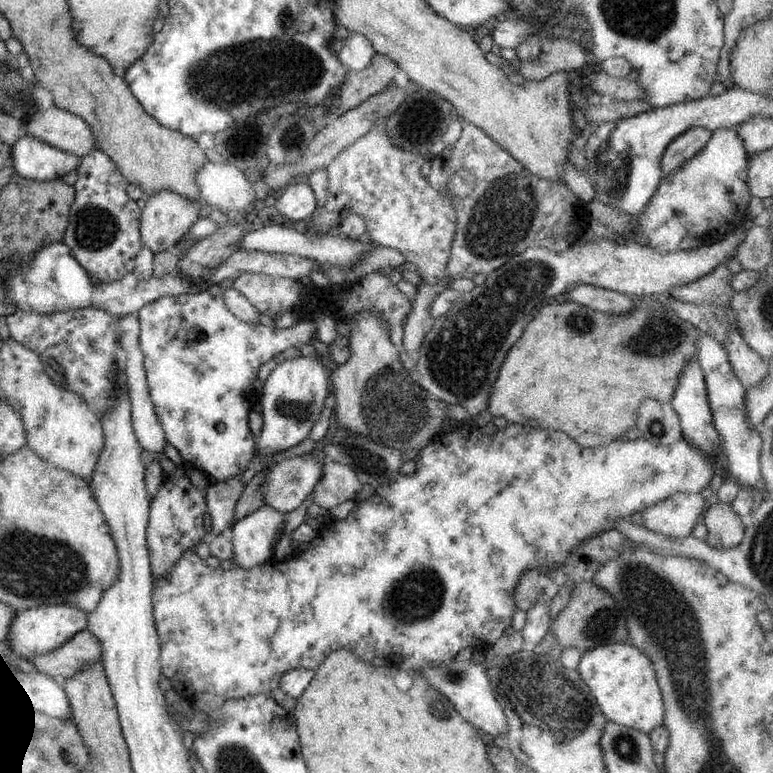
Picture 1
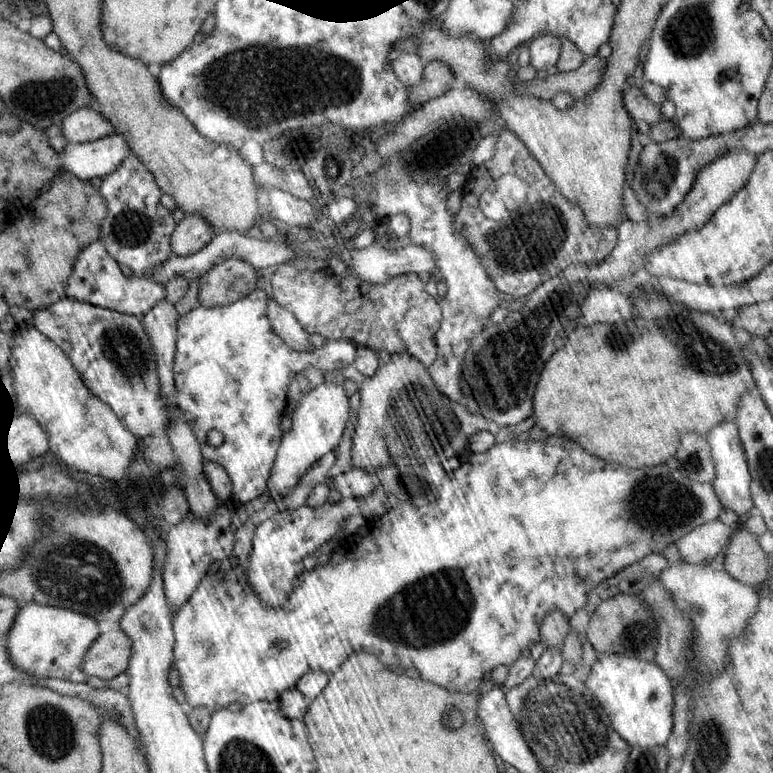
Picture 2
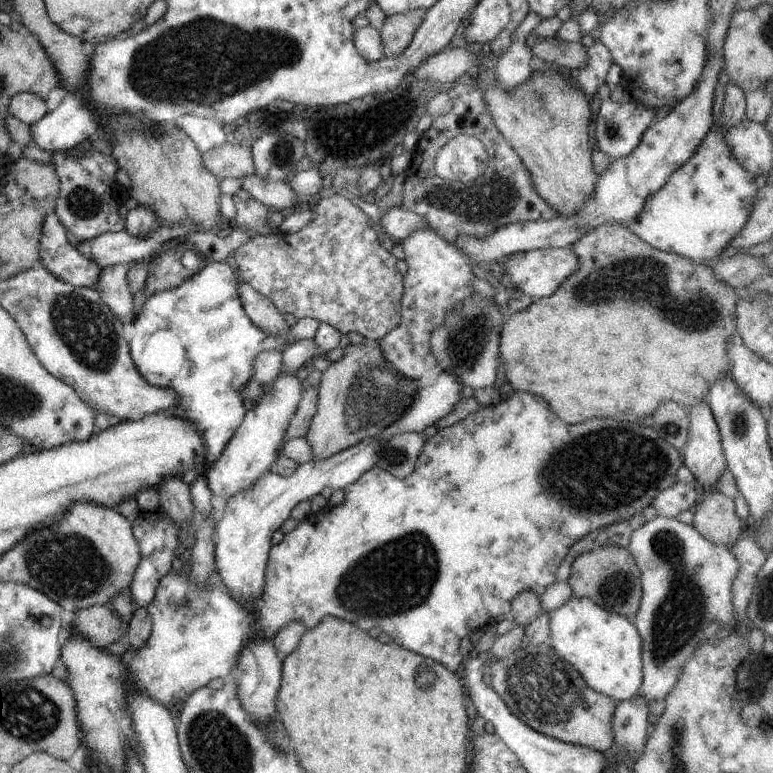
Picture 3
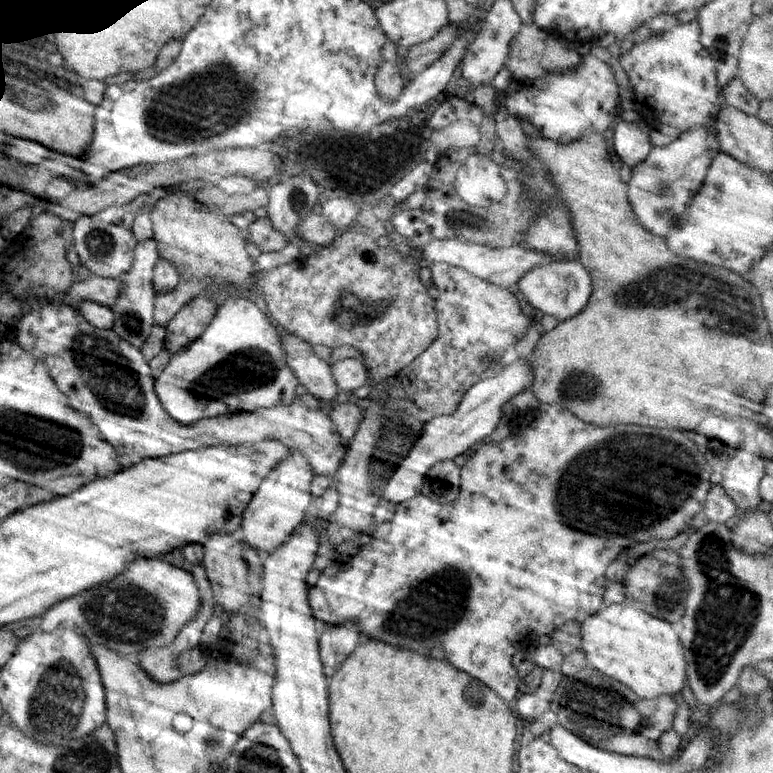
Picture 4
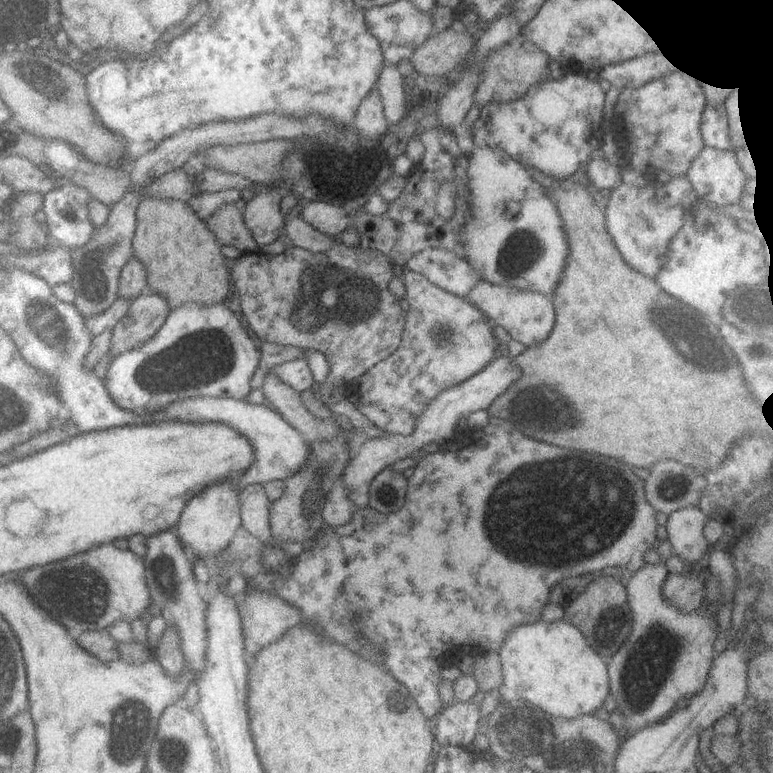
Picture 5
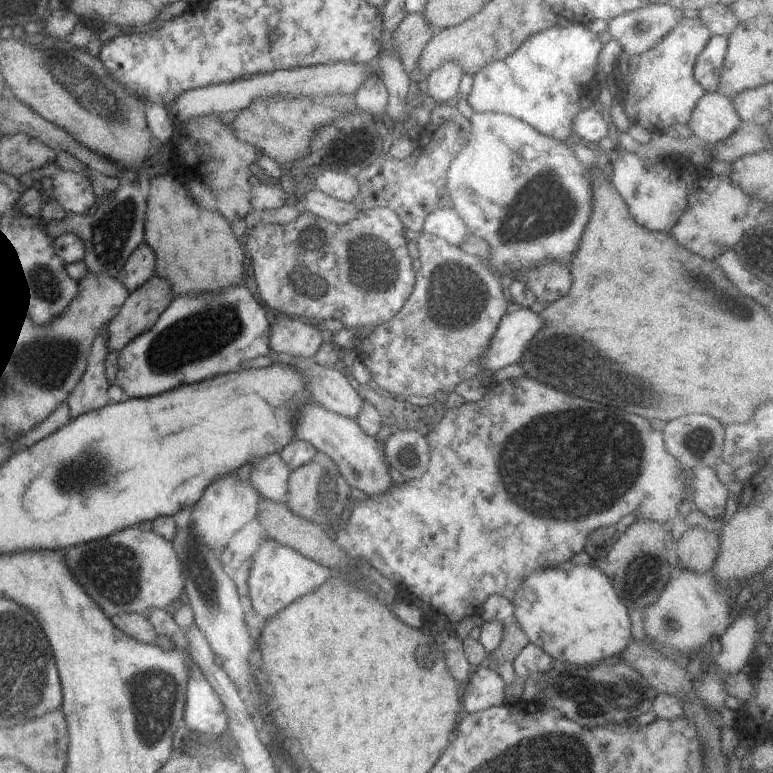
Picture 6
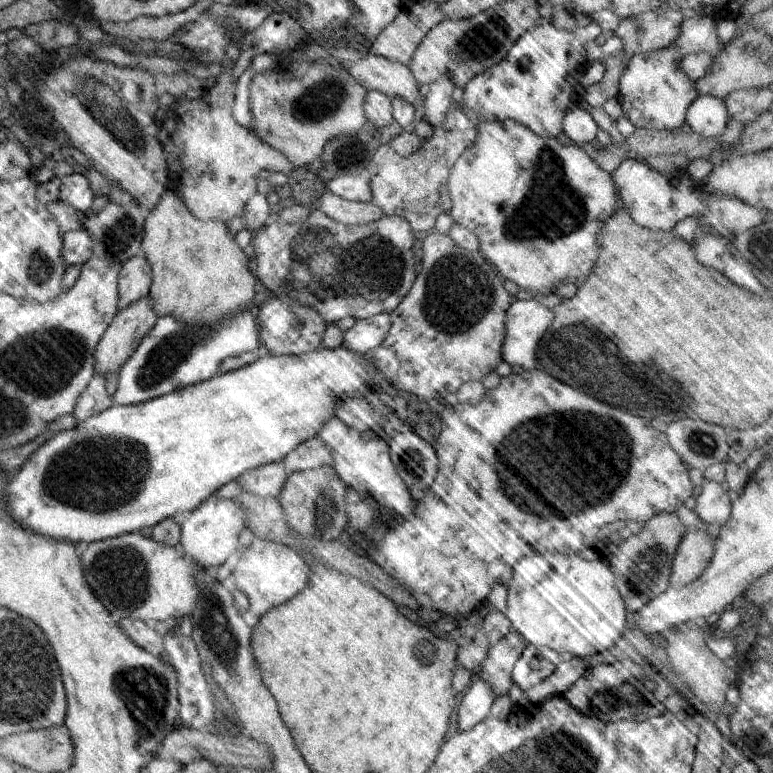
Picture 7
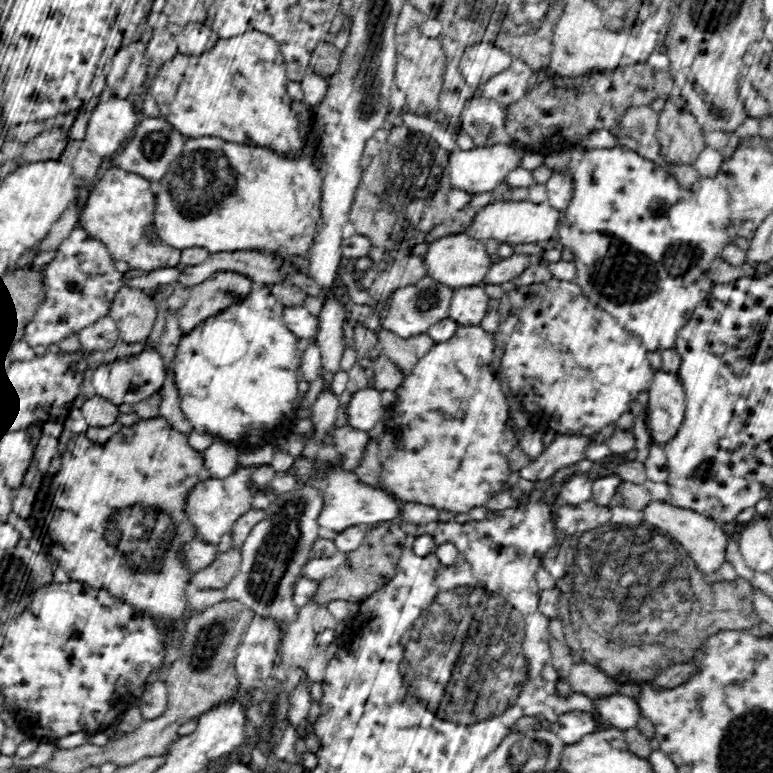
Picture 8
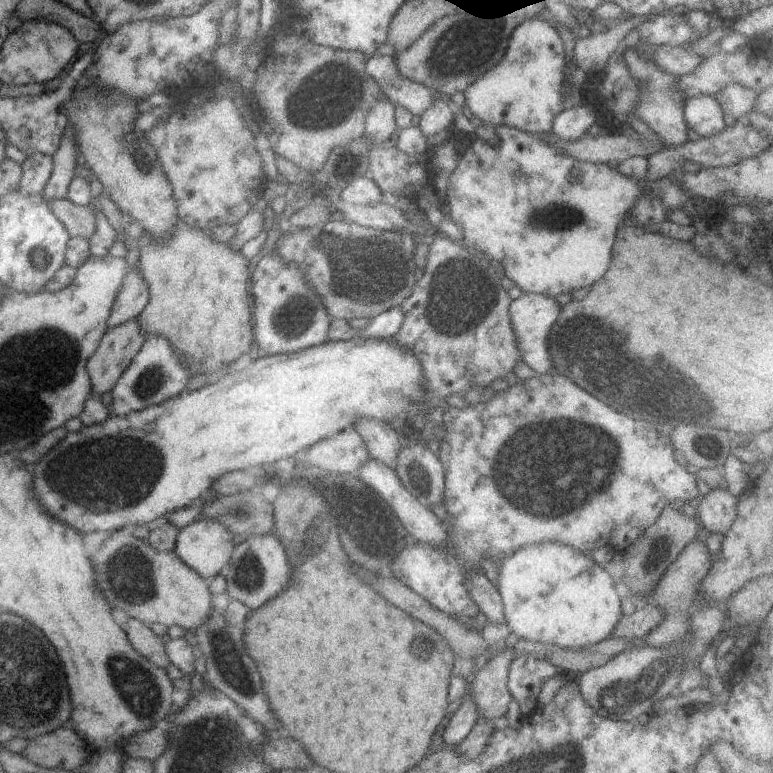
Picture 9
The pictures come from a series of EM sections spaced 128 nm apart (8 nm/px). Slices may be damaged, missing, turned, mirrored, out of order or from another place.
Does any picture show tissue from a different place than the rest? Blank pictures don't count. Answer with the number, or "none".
8

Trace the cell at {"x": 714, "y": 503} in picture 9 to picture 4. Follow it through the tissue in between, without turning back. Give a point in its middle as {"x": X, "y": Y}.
{"x": 741, "y": 475}

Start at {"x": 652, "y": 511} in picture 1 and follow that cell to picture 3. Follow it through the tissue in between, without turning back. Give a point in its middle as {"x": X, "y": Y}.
{"x": 678, "y": 497}

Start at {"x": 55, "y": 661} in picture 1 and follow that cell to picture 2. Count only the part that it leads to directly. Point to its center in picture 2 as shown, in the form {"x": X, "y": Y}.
{"x": 108, "y": 656}

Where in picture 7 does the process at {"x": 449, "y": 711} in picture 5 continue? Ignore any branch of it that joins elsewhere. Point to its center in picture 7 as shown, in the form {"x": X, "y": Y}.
{"x": 473, "y": 707}

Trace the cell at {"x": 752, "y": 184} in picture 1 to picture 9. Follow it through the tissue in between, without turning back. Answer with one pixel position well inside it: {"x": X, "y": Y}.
{"x": 703, "y": 116}

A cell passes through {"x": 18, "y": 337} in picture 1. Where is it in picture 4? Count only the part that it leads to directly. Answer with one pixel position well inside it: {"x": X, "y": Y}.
{"x": 108, "y": 381}

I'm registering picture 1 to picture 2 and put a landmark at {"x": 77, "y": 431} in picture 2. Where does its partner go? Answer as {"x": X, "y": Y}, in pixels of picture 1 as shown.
{"x": 50, "y": 432}

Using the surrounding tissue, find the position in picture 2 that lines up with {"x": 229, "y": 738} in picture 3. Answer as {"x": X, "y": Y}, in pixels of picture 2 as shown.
{"x": 254, "y": 765}

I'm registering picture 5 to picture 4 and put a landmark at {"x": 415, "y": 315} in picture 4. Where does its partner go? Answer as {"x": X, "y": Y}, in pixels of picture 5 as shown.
{"x": 378, "y": 324}

